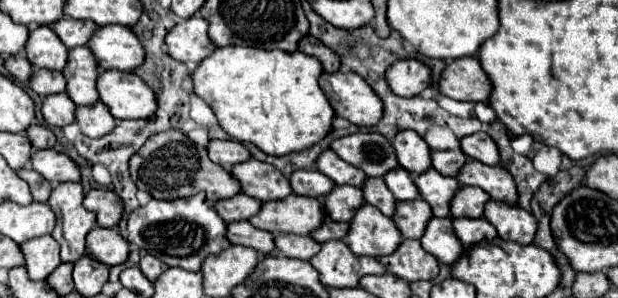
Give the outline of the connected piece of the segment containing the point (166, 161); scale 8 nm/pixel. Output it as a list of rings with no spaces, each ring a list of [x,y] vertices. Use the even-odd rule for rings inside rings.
[[[177,129],[151,135],[141,151],[133,155],[129,167],[135,185],[151,193],[155,199],[187,199],[199,191],[205,191],[207,199],[217,203],[219,199],[241,193],[241,183],[231,175],[231,171],[213,163],[207,155],[207,147],[195,145],[183,131]]]

